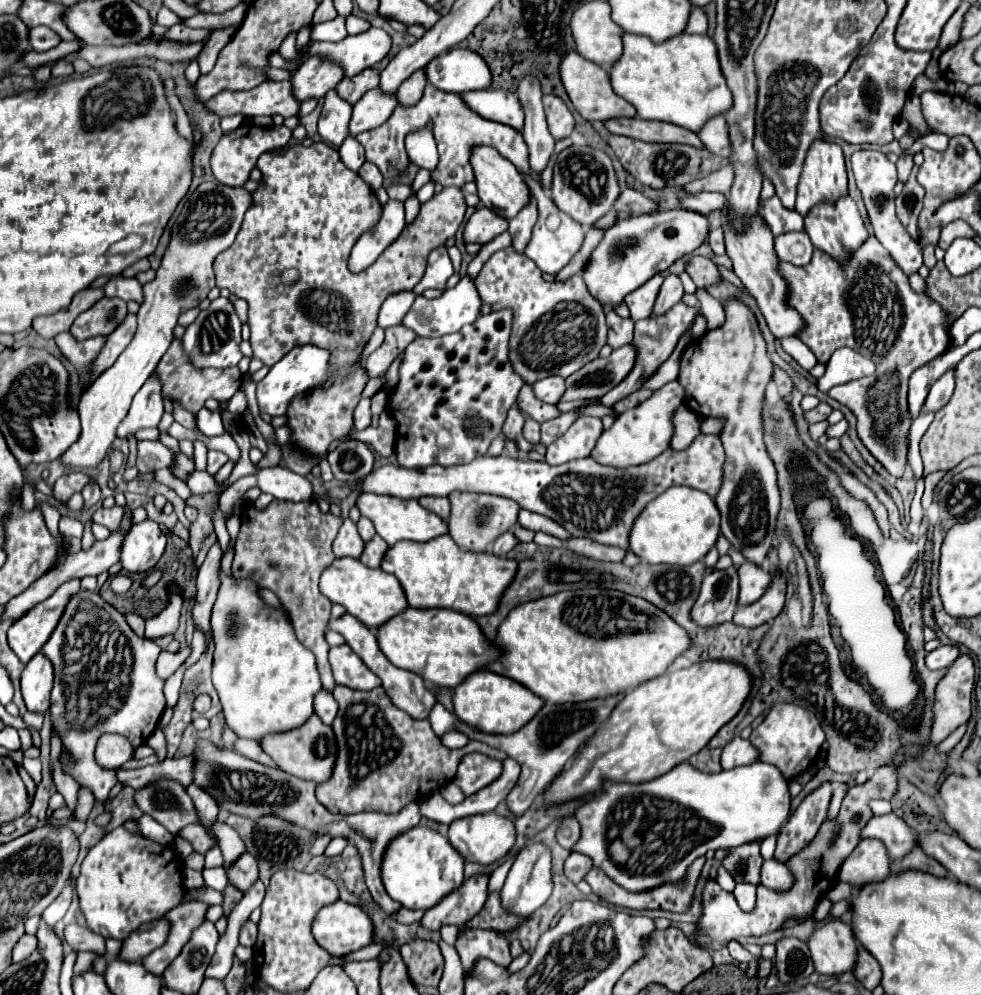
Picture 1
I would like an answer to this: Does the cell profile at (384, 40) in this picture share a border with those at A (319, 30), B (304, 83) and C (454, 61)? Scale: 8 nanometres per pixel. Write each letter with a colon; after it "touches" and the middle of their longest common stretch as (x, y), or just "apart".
A: touches (330, 41)
B: touches (329, 61)
C: apart

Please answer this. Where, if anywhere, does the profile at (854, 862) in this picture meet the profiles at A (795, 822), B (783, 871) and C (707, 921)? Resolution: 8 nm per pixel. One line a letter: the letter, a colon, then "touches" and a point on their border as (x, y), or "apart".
A: apart
B: apart
C: touches (846, 857)

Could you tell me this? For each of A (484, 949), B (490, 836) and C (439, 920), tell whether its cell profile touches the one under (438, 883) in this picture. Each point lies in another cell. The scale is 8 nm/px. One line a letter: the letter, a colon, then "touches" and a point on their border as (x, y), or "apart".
A: apart
B: touches (454, 847)
C: touches (445, 896)

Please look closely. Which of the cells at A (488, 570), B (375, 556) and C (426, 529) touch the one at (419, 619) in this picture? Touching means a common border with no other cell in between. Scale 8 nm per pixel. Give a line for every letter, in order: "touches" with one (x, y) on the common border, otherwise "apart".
A: touches (441, 607)
B: apart
C: apart

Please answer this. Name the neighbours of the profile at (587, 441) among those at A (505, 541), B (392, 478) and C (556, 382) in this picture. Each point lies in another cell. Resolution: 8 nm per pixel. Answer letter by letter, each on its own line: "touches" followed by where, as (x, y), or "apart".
A: apart
B: touches (566, 461)
C: apart

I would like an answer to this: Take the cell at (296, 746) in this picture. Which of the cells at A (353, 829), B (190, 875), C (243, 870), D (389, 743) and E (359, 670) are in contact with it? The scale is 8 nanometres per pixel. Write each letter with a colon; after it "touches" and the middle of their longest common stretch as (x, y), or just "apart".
A: touches (296, 777)
B: apart
C: apart
D: touches (335, 756)
E: apart

